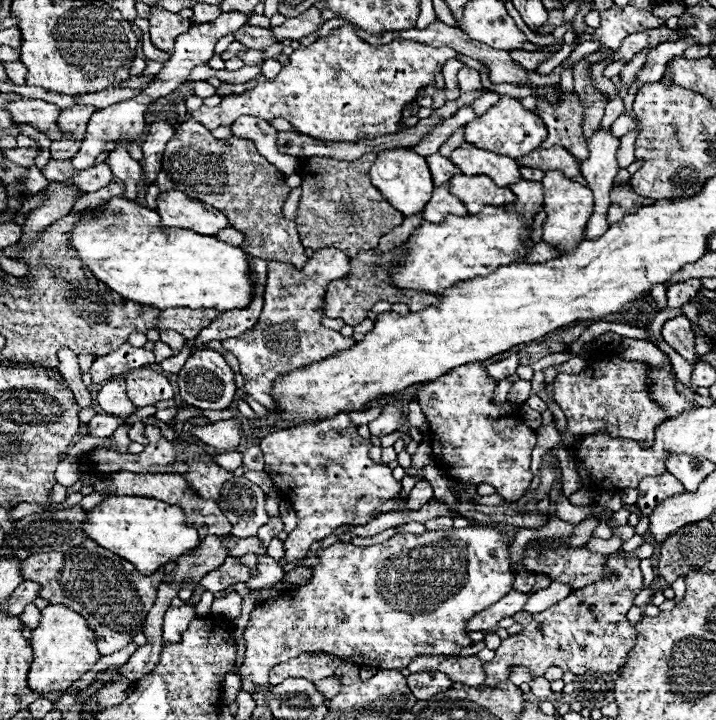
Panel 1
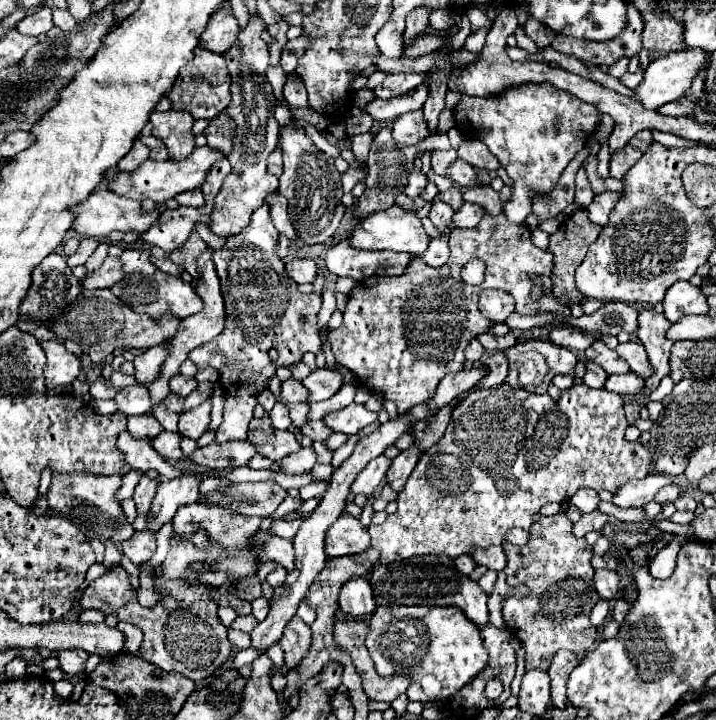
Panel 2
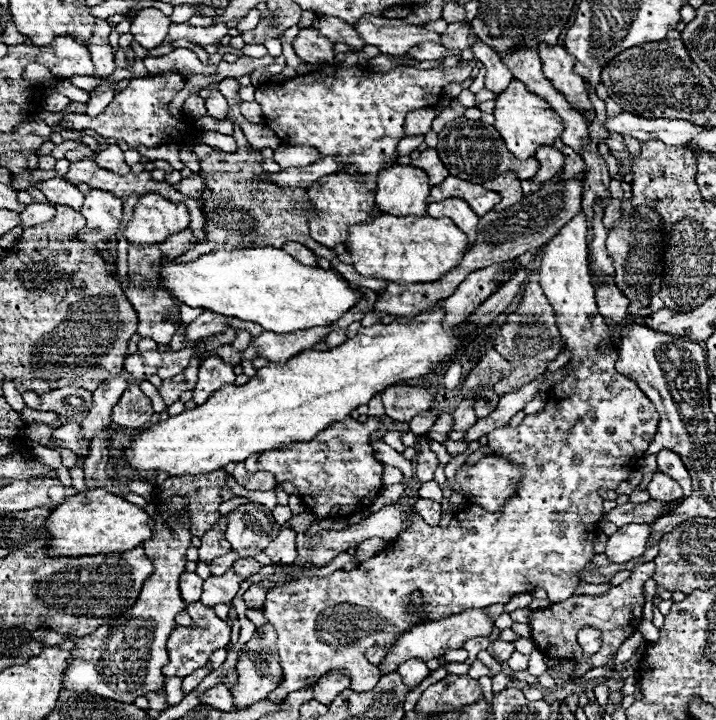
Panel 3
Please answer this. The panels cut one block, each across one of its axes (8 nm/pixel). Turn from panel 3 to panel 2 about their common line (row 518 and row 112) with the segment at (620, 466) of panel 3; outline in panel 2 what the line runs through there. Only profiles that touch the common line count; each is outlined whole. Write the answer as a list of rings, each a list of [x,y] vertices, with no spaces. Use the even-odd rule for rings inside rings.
[[[522,84],[488,98],[464,94],[452,114],[456,128],[466,138],[482,140],[512,178],[512,196],[504,204],[504,214],[516,224],[530,214],[534,194],[550,192],[556,186],[568,162],[586,146],[600,122],[596,106],[552,84]],[[422,108],[396,118],[392,124],[392,136],[398,144],[404,144],[404,146],[416,146],[420,140],[428,138],[430,128],[422,116]]]

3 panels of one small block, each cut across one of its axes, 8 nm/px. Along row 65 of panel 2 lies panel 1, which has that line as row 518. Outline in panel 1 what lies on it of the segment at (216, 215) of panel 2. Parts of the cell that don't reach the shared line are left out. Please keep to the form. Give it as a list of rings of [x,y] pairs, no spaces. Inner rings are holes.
[[[234,476],[226,480],[218,504],[232,524],[230,536],[256,536],[258,528],[268,522],[266,494],[244,476]]]

